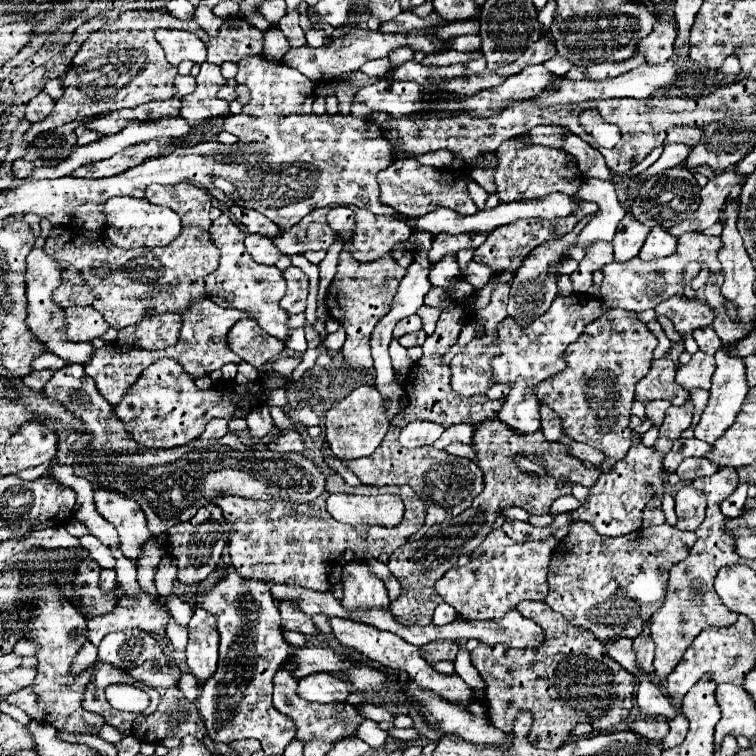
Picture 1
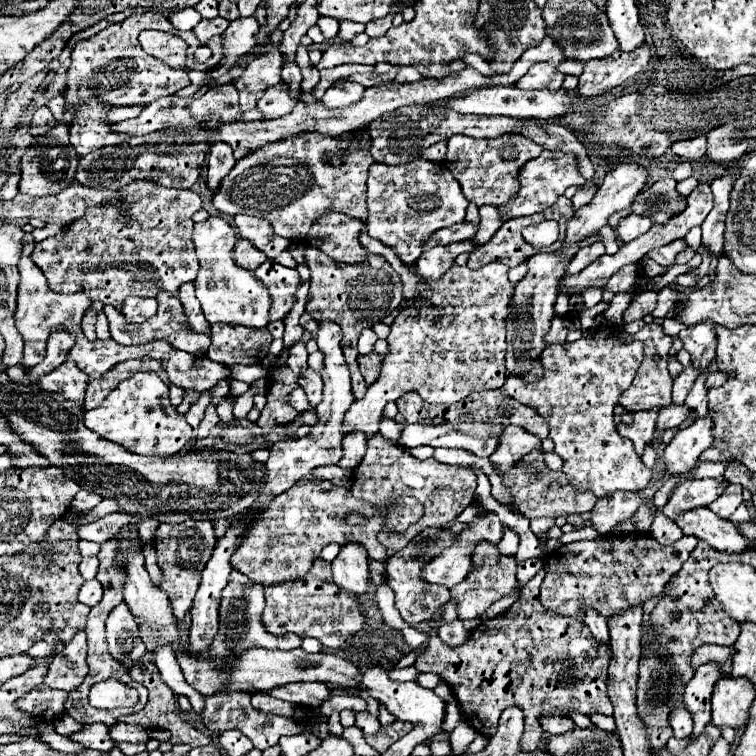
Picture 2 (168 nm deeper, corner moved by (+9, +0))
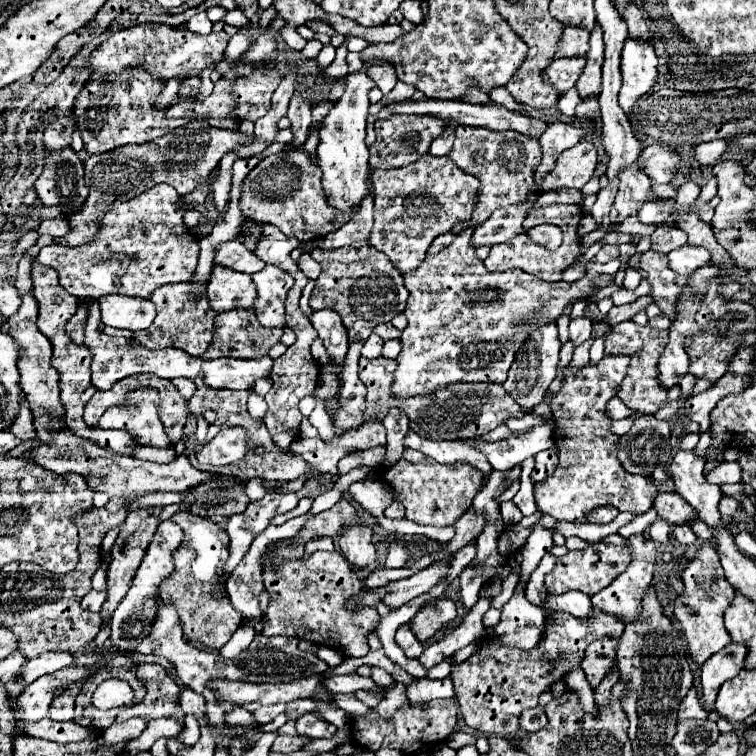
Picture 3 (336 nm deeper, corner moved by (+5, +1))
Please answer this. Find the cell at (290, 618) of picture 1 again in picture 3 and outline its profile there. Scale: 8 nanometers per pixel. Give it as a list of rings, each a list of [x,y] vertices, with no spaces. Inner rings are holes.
[[[317,551],[309,561],[285,561],[277,567],[263,567],[265,589],[271,593],[269,607],[263,615],[263,635],[287,635],[305,639],[317,645],[337,649],[347,657],[363,657],[369,653],[367,633],[379,623],[379,613],[373,609],[361,609],[357,613],[345,611],[345,603],[357,595],[363,585],[351,571],[349,563],[339,551]]]

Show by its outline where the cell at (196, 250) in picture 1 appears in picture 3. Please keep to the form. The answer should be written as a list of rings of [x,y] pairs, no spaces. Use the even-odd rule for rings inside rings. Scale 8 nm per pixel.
[[[165,183],[155,185],[153,189],[149,189],[147,193],[131,201],[119,199],[105,215],[99,235],[91,243],[85,243],[79,247],[49,245],[39,251],[37,261],[41,265],[53,267],[59,273],[61,287],[65,287],[71,295],[81,297],[81,299],[99,299],[109,293],[119,293],[127,297],[149,297],[161,285],[183,283],[185,279],[191,279],[197,267],[199,241],[193,235],[193,231],[183,225],[185,211],[181,211],[179,205],[181,205],[179,193]]]

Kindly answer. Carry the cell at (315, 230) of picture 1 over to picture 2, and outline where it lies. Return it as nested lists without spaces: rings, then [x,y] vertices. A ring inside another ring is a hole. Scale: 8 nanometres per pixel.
[[[329,210],[317,218],[307,234],[307,244],[321,248],[327,256],[343,264],[361,264],[367,258],[367,248],[359,242],[365,222]]]

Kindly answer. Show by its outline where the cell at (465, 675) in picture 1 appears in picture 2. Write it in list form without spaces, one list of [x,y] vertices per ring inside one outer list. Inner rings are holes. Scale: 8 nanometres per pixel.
[[[455,620],[455,622],[449,624],[449,626],[439,626],[439,628],[437,628],[437,636],[439,636],[445,644],[459,648],[459,646],[467,640],[469,632],[463,628],[461,620]]]

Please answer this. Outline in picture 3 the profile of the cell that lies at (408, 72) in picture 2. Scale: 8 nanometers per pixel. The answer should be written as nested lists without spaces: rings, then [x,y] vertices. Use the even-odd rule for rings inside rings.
[[[397,83],[395,85],[395,89],[391,91],[391,93],[387,93],[379,103],[375,103],[375,105],[371,105],[369,107],[369,111],[371,111],[371,115],[375,115],[383,105],[387,105],[387,103],[395,103],[395,101],[405,101],[405,99],[409,99],[409,97],[413,97],[413,93],[415,93],[415,89],[413,87],[409,87],[409,85],[405,85],[405,83]]]

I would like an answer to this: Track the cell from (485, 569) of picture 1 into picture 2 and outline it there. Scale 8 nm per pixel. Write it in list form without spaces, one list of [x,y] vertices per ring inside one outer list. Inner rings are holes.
[[[479,542],[473,556],[471,556],[471,570],[465,576],[463,582],[457,584],[457,588],[451,590],[451,600],[457,604],[457,616],[459,620],[469,620],[469,618],[479,618],[483,616],[497,600],[503,596],[519,594],[519,582],[517,582],[517,558],[515,556],[503,556],[497,550],[497,544],[493,542]]]

